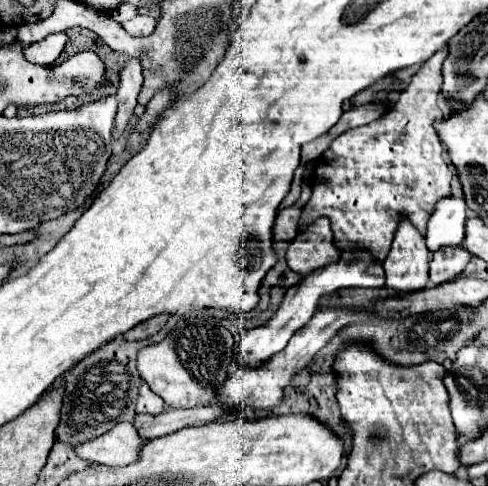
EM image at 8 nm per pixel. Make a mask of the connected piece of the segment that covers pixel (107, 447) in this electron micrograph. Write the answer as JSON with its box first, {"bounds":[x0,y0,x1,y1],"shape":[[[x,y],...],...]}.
{"bounds":[74,424,146,466],"shape":[[[116,424],[110,432],[94,440],[88,440],[86,444],[78,444],[74,452],[88,462],[106,466],[124,466],[138,460],[138,450],[142,448],[144,442],[146,440],[138,436],[132,424]]]}

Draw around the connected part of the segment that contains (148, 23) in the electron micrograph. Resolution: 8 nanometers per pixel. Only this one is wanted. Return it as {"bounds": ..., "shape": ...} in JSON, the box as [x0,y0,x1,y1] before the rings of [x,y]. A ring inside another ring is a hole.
{"bounds":[122,16,156,36],"shape":[[[136,16],[134,20],[128,20],[122,26],[132,36],[150,36],[156,28],[156,20],[152,16]]]}

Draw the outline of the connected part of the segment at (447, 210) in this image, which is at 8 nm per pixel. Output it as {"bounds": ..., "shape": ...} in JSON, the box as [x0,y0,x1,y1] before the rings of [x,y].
{"bounds":[426,194,466,252],"shape":[[[450,194],[438,200],[426,224],[426,246],[430,248],[430,252],[462,244],[464,222],[466,222],[466,204],[462,196]]]}

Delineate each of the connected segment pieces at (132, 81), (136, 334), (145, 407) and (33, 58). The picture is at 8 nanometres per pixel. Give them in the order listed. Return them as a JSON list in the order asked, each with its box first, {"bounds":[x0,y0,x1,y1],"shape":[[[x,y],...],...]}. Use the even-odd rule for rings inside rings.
[{"bounds":[114,56,142,138],"shape":[[[134,56],[126,62],[126,66],[120,72],[120,84],[118,84],[118,114],[116,114],[116,132],[114,138],[118,138],[124,128],[128,126],[130,116],[134,114],[136,108],[136,98],[142,88],[142,64]]]},{"bounds":[124,314,168,340],"shape":[[[168,314],[152,316],[150,320],[146,320],[146,322],[134,326],[132,330],[128,330],[128,332],[124,334],[124,338],[126,338],[126,340],[144,340],[144,338],[156,334],[156,332],[166,324],[166,320],[168,320]]]},{"bounds":[136,380,164,414],"shape":[[[142,380],[140,384],[140,394],[138,394],[138,402],[136,402],[136,412],[144,412],[144,414],[158,414],[162,412],[162,406],[164,406],[164,400],[154,394],[148,384]]]},{"bounds":[24,32,66,66],"shape":[[[58,32],[58,34],[52,34],[48,38],[44,38],[42,42],[36,42],[36,44],[30,44],[26,46],[24,54],[26,54],[26,60],[28,62],[34,62],[34,64],[42,64],[42,66],[48,66],[52,64],[60,52],[64,50],[64,44],[66,44],[66,34],[64,32]]]}]

